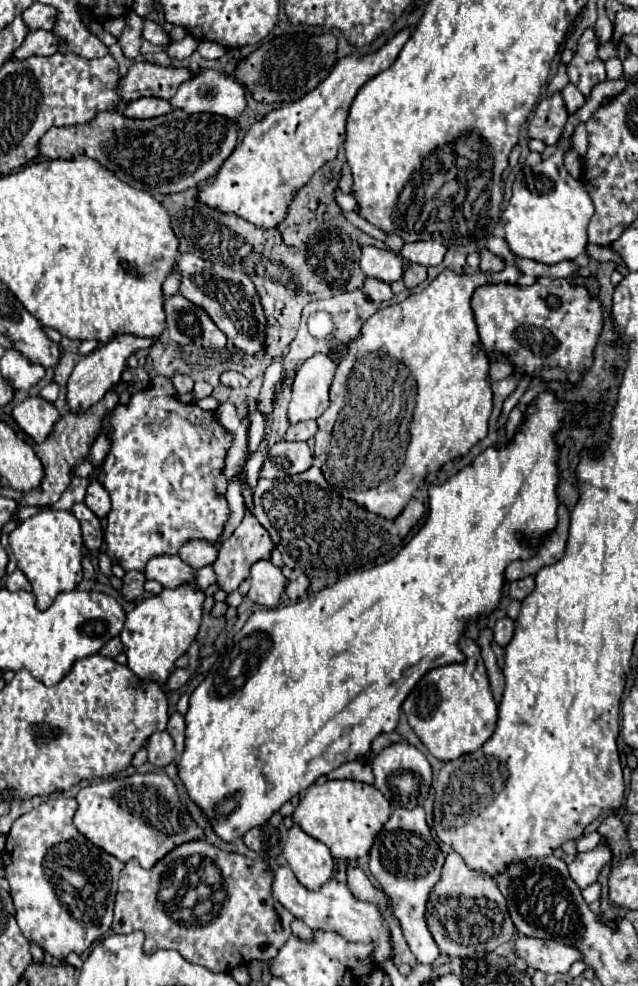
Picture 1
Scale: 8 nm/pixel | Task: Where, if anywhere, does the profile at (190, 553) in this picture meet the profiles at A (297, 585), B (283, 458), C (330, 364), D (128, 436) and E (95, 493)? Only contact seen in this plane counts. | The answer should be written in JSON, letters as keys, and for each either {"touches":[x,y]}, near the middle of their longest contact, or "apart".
{"A":"apart","B":"apart","C":"apart","D":{"touches":[197,538]},"E":"apart"}

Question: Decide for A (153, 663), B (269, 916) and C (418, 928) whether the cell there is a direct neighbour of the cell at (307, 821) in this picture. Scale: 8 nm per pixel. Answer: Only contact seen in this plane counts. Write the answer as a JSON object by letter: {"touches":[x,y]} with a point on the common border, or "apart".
{"A":"apart","B":"apart","C":{"touches":[379,832]}}

